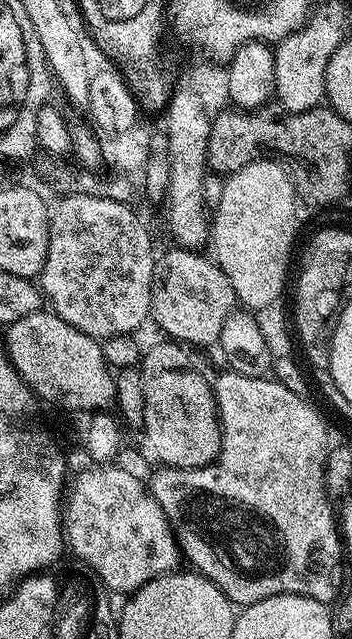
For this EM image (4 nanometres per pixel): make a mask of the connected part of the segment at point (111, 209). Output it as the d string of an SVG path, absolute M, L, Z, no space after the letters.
M90 192L68 195L49 213L49 247L37 284L49 306L65 323L85 331L96 339L113 335L134 334L151 316L151 284L156 250L151 250L151 237L143 221L123 201L92 197Z

